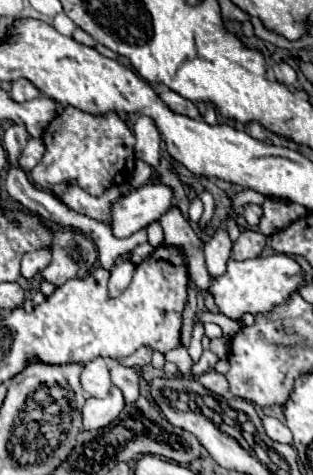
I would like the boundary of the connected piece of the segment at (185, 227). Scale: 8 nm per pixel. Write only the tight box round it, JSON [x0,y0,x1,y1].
[160,207,210,293]

